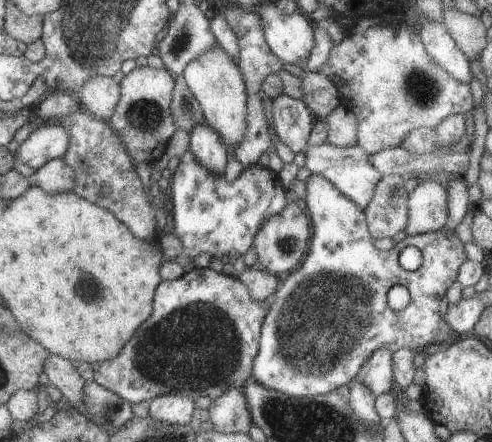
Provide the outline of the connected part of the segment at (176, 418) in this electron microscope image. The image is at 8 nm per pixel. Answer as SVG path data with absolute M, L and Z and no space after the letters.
M164 394L149 401L150 418L166 424L190 425L196 407L195 400L179 394Z

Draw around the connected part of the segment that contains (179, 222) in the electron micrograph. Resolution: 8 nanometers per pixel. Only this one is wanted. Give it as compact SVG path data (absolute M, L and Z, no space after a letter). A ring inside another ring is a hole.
M189 149L179 159L179 165L169 179L169 183L172 184L173 202L173 216L170 218L169 230L178 237L178 240L182 241L185 259L193 259L200 254L209 254L211 259L216 257L224 264L234 264L237 258L244 256L253 246L254 236L256 236L258 228L264 224L264 220L286 208L287 190L275 171L263 168L259 164L243 168L238 178L227 182L224 174L216 174L216 172L206 170Z

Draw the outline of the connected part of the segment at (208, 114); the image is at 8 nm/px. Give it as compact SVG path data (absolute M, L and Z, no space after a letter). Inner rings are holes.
M210 48L186 64L184 78L202 107L205 122L222 136L230 149L238 146L246 134L246 83L242 71L222 48Z

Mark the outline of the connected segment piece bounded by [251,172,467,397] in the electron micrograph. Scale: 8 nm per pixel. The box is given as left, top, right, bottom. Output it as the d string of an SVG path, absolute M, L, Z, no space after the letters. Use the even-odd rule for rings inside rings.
M312 172L306 182L303 183L304 186L306 186L306 198L304 198L304 204L302 205L307 209L307 212L310 213L309 218L312 220L312 226L314 226L312 245L309 248L309 253L305 262L298 267L298 270L293 270L291 273L281 277L280 286L273 294L273 301L270 304L270 308L268 308L268 312L266 312L266 318L264 318L262 322L259 351L258 354L256 354L256 358L254 358L251 378L256 380L258 384L262 384L264 388L270 388L270 390L281 392L286 396L314 397L315 395L323 395L336 391L342 384L353 381L360 367L370 358L370 354L380 350L380 348L388 348L390 352L396 352L401 348L409 348L415 353L423 351L425 348L441 349L444 342L452 335L452 331L454 330L449 324L446 324L446 321L440 316L440 297L445 296L448 288L454 284L454 281L458 281L458 270L467 259L466 252L464 252L465 244L460 241L454 232L442 232L442 230L440 230L436 233L406 235L406 238L396 243L392 249L383 251L374 246L374 240L371 238L370 231L367 227L365 210L358 208L348 196L344 196L330 180ZM406 246L416 246L422 254L422 265L415 271L405 270L400 263L398 263L398 256ZM394 284L406 286L408 292L410 292L410 304L408 304L404 310L398 310L398 312L394 312L394 310L388 306L388 290L390 290Z

